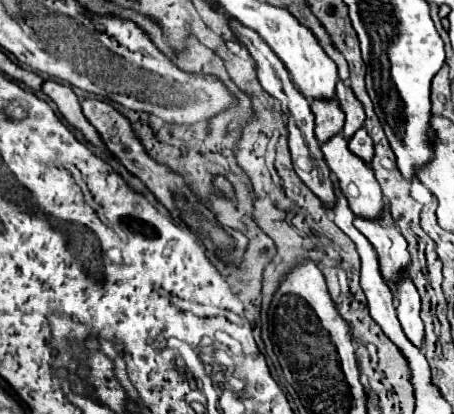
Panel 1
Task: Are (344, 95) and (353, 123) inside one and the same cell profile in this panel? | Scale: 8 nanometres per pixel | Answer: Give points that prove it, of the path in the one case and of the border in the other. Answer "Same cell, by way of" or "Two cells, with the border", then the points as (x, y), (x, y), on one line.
Same cell, by way of (351, 109)

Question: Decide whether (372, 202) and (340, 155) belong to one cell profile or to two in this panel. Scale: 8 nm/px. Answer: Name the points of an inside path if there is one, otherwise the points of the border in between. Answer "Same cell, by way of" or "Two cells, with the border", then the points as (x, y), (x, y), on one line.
Same cell, by way of (358, 180)

